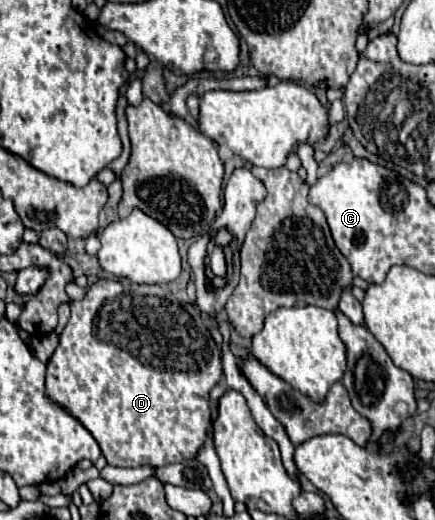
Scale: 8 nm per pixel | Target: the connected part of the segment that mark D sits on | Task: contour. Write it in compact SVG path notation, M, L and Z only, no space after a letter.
M98 280L96 284L90 286L90 292L86 294L84 300L72 302L72 316L66 324L66 328L60 334L60 342L52 358L48 360L48 372L46 372L46 390L48 396L64 406L74 418L78 418L86 430L96 438L100 444L100 450L104 458L108 460L110 466L120 466L120 468L136 468L136 466L166 466L172 462L184 462L190 458L196 458L198 450L202 448L206 440L206 432L210 426L210 406L208 406L208 394L210 390L218 384L222 378L222 350L216 346L216 342L210 336L210 330L206 322L202 320L200 312L184 302L184 308L180 300L170 292L164 290L162 286L146 286L146 284L122 284L116 280Z

